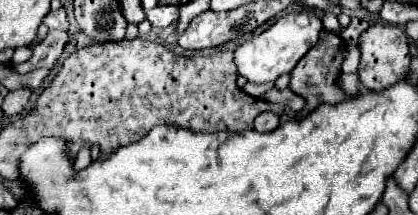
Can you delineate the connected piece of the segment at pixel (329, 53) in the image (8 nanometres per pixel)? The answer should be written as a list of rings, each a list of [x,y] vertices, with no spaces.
[[[328,30],[320,32],[320,40],[318,40],[316,48],[312,48],[312,52],[308,52],[308,56],[304,56],[304,60],[300,60],[300,64],[296,64],[294,72],[290,72],[290,90],[306,100],[304,110],[296,114],[298,118],[304,118],[322,102],[338,104],[340,100],[346,98],[344,90],[338,86],[338,78],[342,74],[340,68],[342,68],[346,54],[348,54],[348,48],[346,48],[346,42],[342,40],[342,36],[328,32]]]

